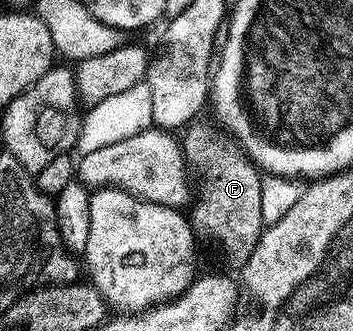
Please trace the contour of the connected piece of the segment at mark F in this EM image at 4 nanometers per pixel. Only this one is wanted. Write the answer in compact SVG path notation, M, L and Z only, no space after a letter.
M192 122L181 132L183 152L193 161L194 167L196 164L201 171L207 172L203 193L200 196L198 193L197 203L190 209L189 220L200 237L216 240L229 259L245 262L253 254L265 227L261 214L263 176L248 158L246 149L226 127L199 123Z

